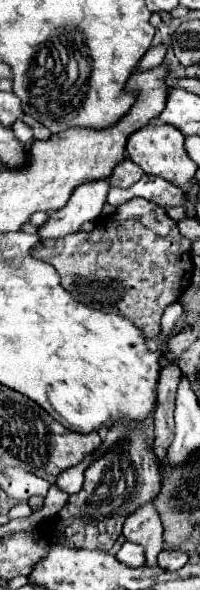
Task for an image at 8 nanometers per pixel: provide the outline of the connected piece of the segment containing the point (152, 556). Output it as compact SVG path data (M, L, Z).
M146 503L146 505L140 505L138 509L134 509L126 521L124 521L124 537L126 541L132 541L132 543L138 543L144 547L146 551L146 565L148 567L156 567L158 561L158 553L162 551L162 523L160 523L160 517L154 509L152 503Z

